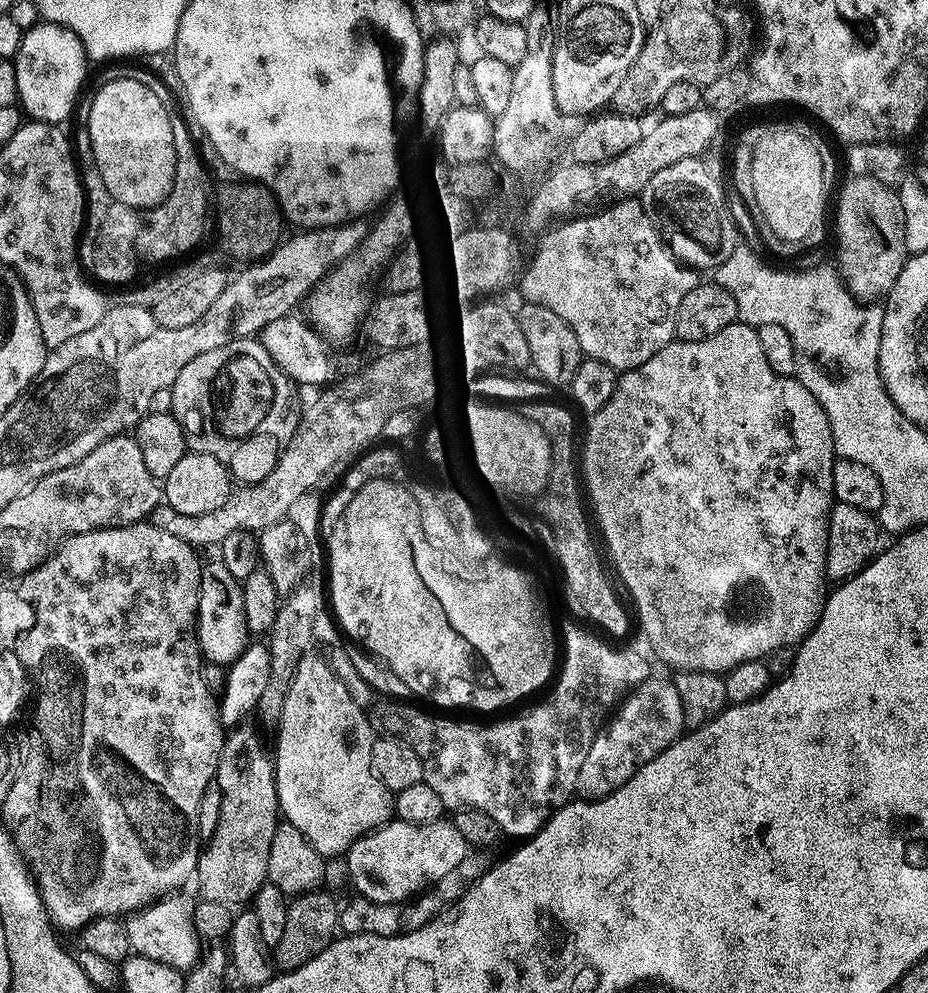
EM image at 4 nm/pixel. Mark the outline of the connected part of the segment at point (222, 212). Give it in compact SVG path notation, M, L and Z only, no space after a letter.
M231 178L224 180L216 189L210 192L210 232L216 235L216 244L232 260L237 260L237 265L247 266L264 259L275 250L281 239L280 224L282 225L282 213L272 198L272 193L255 180L243 178Z

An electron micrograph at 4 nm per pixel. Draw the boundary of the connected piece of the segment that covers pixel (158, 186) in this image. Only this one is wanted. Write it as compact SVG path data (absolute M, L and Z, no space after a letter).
M105 79L100 89L87 101L88 123L86 131L90 138L92 162L95 164L102 182L106 182L106 190L117 204L125 204L131 208L153 208L161 204L172 188L172 175L176 169L176 159L172 149L172 125L164 123L164 112L160 112L160 104L156 104L156 96L148 92L148 88L140 88L140 84L132 84L132 80L124 80L124 84Z

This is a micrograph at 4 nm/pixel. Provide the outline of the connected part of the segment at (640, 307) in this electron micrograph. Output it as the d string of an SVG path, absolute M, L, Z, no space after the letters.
M636 198L622 200L603 210L572 218L577 220L553 234L552 245L543 250L542 262L524 290L528 304L546 305L562 314L578 334L585 353L613 370L642 366L677 339L676 319L681 319L684 297L690 291L689 269L673 256L649 209L640 202Z

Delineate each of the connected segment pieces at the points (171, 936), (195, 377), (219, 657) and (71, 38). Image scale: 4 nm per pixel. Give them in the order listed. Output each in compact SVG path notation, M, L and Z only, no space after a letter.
M169 894L155 904L131 913L124 924L124 930L130 938L133 953L154 958L154 962L166 962L166 966L191 970L200 963L202 955L202 937L196 931L194 922L197 901L180 895L184 894Z
M241 338L218 350L198 354L194 362L186 362L172 383L172 410L176 421L184 431L185 445L193 452L210 454L228 468L228 475L237 485L257 484L274 470L280 450L294 434L300 421L301 409L296 408L296 396L292 393L293 381L266 354L254 338Z
M219 559L205 563L200 577L200 597L196 607L194 633L200 655L207 663L227 666L237 660L250 644L250 633L244 621L244 589L232 579L232 572Z
M38 22L32 28L27 29L20 43L18 54L14 58L16 98L23 115L32 122L53 126L63 125L63 120L67 116L69 119L73 115L74 109L81 99L80 87L83 86L84 79L88 76L88 67L90 67L90 61L87 54L84 53L84 47L68 28L63 28L61 24Z

